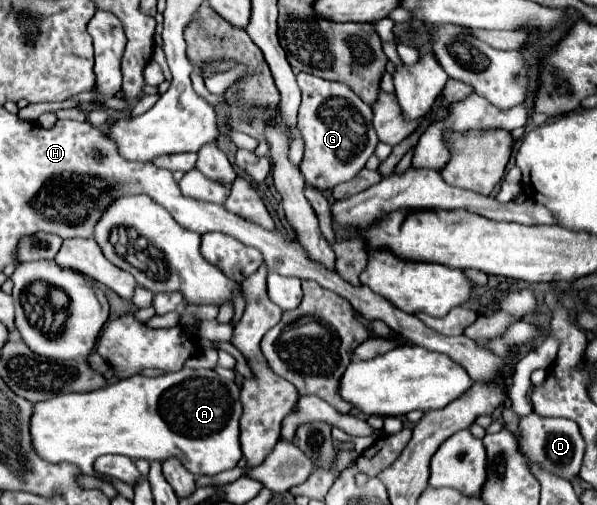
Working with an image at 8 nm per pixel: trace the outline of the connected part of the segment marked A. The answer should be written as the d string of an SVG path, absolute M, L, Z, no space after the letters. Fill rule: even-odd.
M186 367L178 373L166 373L160 377L134 375L90 393L68 393L58 395L50 401L36 403L30 421L30 433L34 437L34 449L38 449L38 455L42 455L42 459L50 463L74 463L83 474L96 478L98 476L92 471L94 459L106 453L146 461L166 461L174 457L194 475L218 475L222 471L234 469L242 459L238 441L240 417L240 387L234 381L220 377L214 369Z

